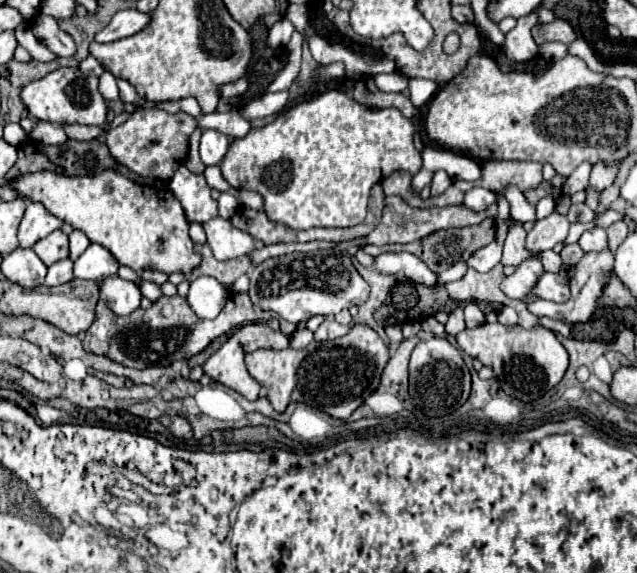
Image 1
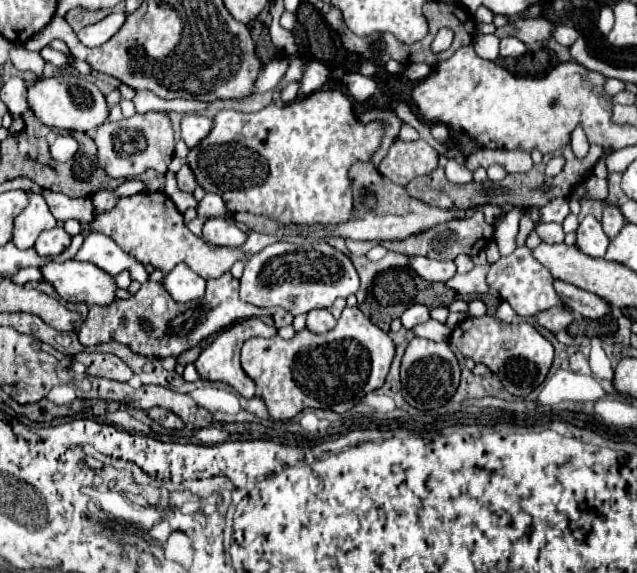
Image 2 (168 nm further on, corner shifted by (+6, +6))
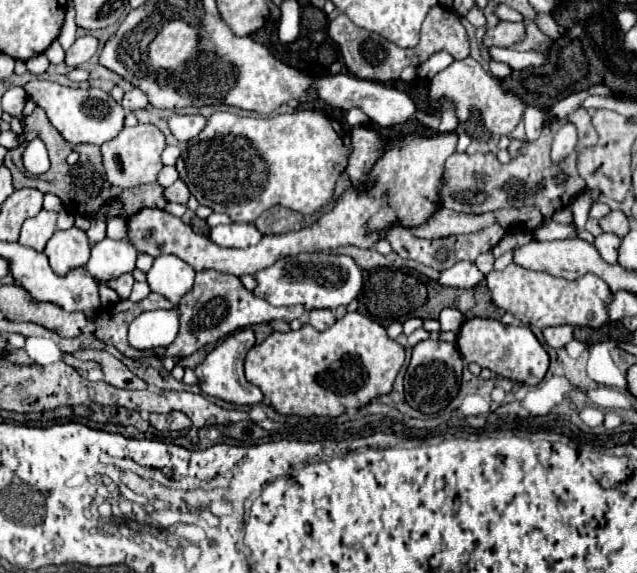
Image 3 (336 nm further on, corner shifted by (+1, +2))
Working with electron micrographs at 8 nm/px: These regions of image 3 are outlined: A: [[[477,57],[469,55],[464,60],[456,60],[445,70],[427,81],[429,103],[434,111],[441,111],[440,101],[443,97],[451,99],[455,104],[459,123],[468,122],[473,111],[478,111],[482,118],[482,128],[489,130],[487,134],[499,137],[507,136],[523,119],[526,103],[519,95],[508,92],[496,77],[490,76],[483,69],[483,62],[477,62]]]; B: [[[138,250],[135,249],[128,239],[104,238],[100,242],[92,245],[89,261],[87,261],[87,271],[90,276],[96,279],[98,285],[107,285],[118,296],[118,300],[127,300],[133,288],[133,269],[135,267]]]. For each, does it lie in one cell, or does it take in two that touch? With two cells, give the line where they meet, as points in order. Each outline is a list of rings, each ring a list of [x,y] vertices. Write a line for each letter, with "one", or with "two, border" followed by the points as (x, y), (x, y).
A: one
B: two, border (131, 273), (121, 273), (106, 281), (96, 279)

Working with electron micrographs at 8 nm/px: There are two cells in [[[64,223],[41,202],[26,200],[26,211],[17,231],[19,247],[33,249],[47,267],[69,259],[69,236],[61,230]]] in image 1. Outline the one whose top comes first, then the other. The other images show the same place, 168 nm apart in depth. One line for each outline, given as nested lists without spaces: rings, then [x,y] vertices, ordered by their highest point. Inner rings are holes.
[[[26,200],[26,211],[17,231],[19,247],[33,249],[38,240],[46,238],[53,230],[61,229],[64,223],[50,214],[41,202]]]
[[[61,229],[53,230],[46,238],[38,240],[33,250],[40,260],[50,267],[59,260],[69,259],[69,236]]]

